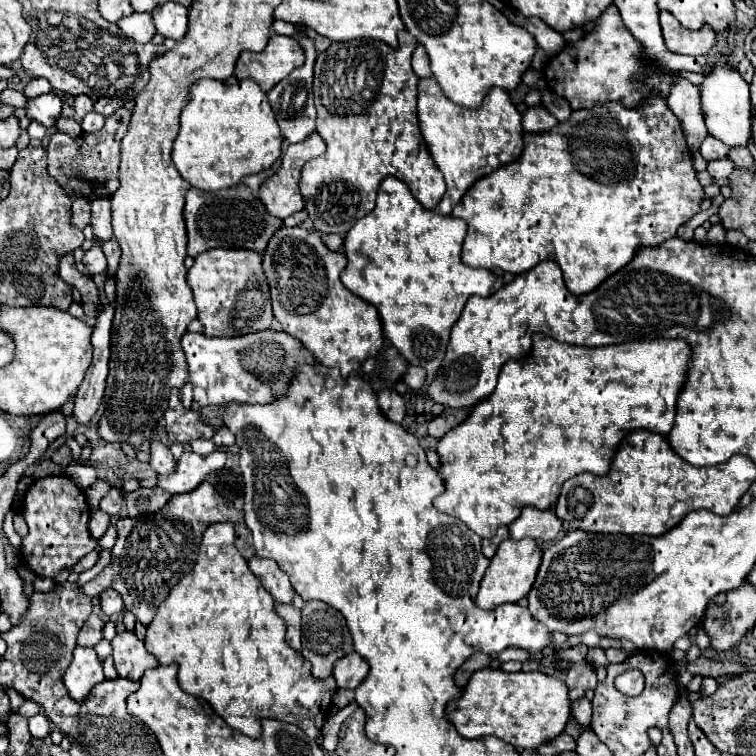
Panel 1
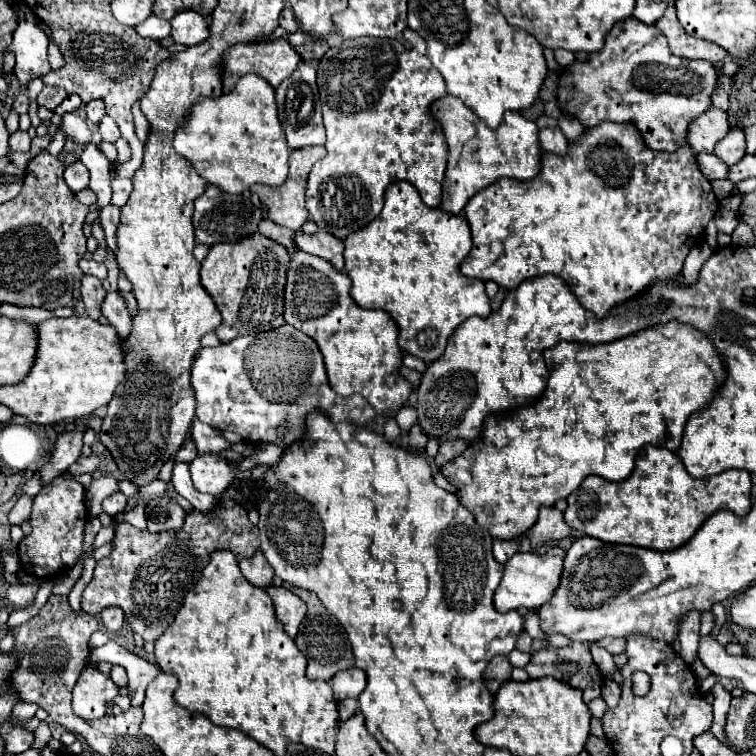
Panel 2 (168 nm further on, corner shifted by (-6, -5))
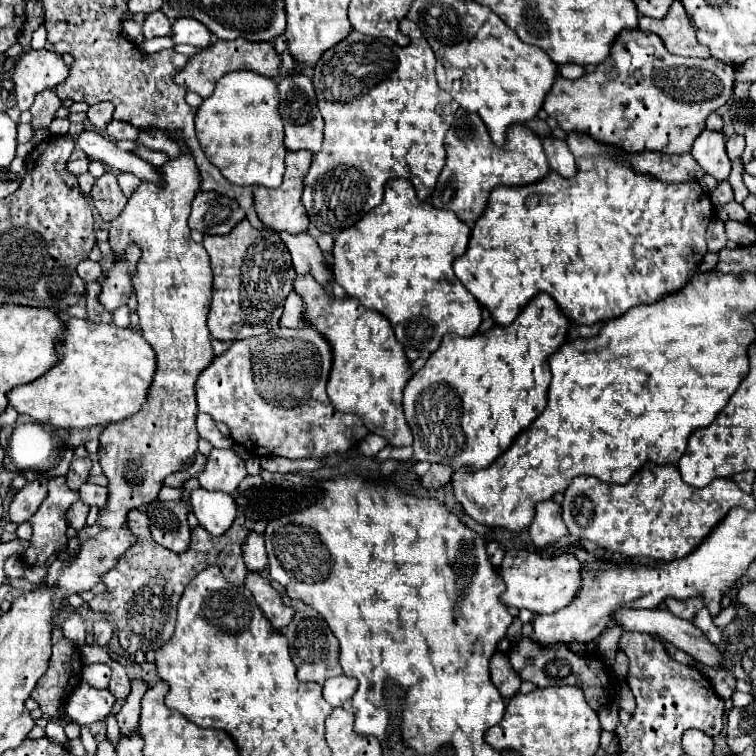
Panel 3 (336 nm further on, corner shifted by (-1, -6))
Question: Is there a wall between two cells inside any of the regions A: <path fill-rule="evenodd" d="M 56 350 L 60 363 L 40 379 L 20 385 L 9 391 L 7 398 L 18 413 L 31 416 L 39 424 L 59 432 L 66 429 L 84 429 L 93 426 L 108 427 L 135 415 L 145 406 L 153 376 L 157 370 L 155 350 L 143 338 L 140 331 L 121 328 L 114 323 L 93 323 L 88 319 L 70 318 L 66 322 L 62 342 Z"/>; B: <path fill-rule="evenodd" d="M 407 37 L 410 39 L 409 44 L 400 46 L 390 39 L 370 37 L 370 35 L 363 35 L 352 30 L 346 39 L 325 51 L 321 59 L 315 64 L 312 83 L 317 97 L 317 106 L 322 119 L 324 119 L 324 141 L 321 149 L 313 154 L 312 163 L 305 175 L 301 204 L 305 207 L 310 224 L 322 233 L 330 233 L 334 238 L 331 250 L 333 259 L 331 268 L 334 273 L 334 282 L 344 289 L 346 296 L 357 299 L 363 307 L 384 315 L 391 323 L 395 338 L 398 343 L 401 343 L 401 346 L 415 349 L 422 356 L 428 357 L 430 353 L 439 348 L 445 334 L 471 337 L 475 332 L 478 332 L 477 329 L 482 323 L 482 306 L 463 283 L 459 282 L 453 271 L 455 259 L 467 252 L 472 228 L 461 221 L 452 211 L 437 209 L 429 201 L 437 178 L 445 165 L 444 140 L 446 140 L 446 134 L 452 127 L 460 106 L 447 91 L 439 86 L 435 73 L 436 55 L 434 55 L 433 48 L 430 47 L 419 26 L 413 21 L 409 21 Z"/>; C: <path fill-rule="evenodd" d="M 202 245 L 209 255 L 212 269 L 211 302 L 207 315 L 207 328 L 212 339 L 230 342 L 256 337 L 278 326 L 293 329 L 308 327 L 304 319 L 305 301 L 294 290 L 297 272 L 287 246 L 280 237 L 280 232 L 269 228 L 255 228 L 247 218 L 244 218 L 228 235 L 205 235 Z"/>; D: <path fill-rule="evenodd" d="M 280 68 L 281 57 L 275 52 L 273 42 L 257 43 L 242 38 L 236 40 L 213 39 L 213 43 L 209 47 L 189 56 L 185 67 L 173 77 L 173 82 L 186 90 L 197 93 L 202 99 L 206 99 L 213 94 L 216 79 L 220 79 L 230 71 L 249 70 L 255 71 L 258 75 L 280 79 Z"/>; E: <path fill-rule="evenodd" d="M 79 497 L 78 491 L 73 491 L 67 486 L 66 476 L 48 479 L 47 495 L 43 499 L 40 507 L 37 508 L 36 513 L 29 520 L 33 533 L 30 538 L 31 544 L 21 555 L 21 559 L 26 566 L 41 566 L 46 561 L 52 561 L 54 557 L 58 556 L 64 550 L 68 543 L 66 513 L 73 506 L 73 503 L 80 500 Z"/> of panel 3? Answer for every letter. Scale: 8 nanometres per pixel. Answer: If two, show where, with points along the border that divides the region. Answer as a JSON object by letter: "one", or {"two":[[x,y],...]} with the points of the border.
{"A":"one","B":{"two":[[428,201],[416,196],[406,178],[391,178],[383,186],[382,200],[334,238]]},"C":{"two":[[293,290],[286,296],[279,325]]},"D":"one","E":"one"}

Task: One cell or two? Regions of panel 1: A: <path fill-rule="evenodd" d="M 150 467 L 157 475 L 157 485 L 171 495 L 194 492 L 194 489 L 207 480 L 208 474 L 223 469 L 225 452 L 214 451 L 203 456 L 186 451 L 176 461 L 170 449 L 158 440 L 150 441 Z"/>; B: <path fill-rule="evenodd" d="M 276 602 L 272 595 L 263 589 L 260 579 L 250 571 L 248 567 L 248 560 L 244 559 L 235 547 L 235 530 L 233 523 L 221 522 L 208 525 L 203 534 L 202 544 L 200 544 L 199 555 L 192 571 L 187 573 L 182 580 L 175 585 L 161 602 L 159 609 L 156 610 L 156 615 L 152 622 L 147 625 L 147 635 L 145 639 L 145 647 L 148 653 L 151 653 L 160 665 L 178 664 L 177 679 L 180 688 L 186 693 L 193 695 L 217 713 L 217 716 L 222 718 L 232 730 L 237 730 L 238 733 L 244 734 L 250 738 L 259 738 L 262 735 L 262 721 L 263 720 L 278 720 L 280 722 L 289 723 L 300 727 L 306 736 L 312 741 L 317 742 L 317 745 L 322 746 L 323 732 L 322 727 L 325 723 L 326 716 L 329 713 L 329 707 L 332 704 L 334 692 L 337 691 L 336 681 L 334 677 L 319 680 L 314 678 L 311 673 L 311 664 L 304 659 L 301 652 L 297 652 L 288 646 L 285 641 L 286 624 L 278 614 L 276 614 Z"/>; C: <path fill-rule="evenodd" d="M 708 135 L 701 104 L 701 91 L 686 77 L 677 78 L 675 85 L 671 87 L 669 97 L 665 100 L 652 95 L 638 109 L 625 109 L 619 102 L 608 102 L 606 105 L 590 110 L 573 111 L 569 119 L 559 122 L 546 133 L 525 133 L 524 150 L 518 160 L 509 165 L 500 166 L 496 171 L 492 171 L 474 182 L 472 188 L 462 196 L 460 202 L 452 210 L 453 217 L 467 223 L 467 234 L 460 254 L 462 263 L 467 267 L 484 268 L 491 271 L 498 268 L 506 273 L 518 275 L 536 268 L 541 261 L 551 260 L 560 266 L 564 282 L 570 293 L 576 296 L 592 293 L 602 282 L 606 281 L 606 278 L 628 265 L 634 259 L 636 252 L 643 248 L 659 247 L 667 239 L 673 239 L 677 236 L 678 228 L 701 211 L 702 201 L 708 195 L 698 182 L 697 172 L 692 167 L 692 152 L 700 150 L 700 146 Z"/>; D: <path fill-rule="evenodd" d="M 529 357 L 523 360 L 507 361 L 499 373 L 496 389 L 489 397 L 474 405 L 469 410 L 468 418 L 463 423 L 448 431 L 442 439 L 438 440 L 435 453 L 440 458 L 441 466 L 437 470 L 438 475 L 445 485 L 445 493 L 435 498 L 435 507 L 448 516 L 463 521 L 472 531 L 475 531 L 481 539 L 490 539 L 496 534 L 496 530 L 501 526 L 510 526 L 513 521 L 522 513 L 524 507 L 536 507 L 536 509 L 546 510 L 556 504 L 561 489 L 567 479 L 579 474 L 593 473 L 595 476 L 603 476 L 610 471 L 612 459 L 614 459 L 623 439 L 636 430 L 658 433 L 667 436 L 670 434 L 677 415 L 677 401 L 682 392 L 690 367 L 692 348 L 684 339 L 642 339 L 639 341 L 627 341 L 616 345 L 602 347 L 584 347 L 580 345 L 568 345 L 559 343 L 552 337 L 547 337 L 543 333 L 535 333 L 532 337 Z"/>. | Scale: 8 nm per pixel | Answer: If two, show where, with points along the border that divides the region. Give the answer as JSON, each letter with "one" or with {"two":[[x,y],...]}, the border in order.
{"A":{"two":[[177,461],[175,470],[170,475],[157,476]]},"B":"one","C":{"two":[[665,100],[669,110],[676,117],[687,147],[691,152]]},"D":"one"}

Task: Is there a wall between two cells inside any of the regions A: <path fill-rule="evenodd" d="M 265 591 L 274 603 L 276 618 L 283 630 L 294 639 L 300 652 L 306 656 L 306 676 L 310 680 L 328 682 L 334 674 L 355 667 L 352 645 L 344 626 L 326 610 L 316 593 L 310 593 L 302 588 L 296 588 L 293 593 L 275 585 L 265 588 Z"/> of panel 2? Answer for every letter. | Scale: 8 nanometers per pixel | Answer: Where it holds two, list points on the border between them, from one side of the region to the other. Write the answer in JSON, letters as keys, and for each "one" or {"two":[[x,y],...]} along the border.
{"A":{"two":[[293,593],[306,605],[306,613],[300,622],[294,639]]}}

